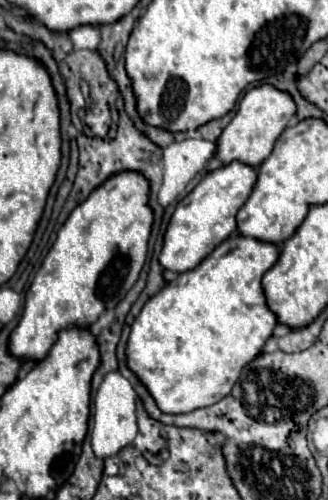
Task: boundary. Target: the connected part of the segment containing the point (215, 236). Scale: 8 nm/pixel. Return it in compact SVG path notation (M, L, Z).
M232 161L224 167L210 171L176 207L168 231L164 235L164 247L160 253L160 263L164 269L188 271L194 269L218 243L228 239L236 231L236 213L250 197L258 171L252 165Z

